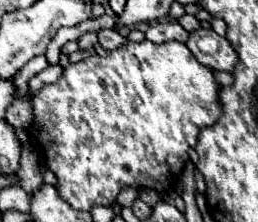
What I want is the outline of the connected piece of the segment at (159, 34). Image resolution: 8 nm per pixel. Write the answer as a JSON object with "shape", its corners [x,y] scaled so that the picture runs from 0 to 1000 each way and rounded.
{"shape":[[[601,99],[570,126],[562,171],[585,189],[647,189],[647,180],[694,180],[717,189],[733,144],[694,99]]]}

